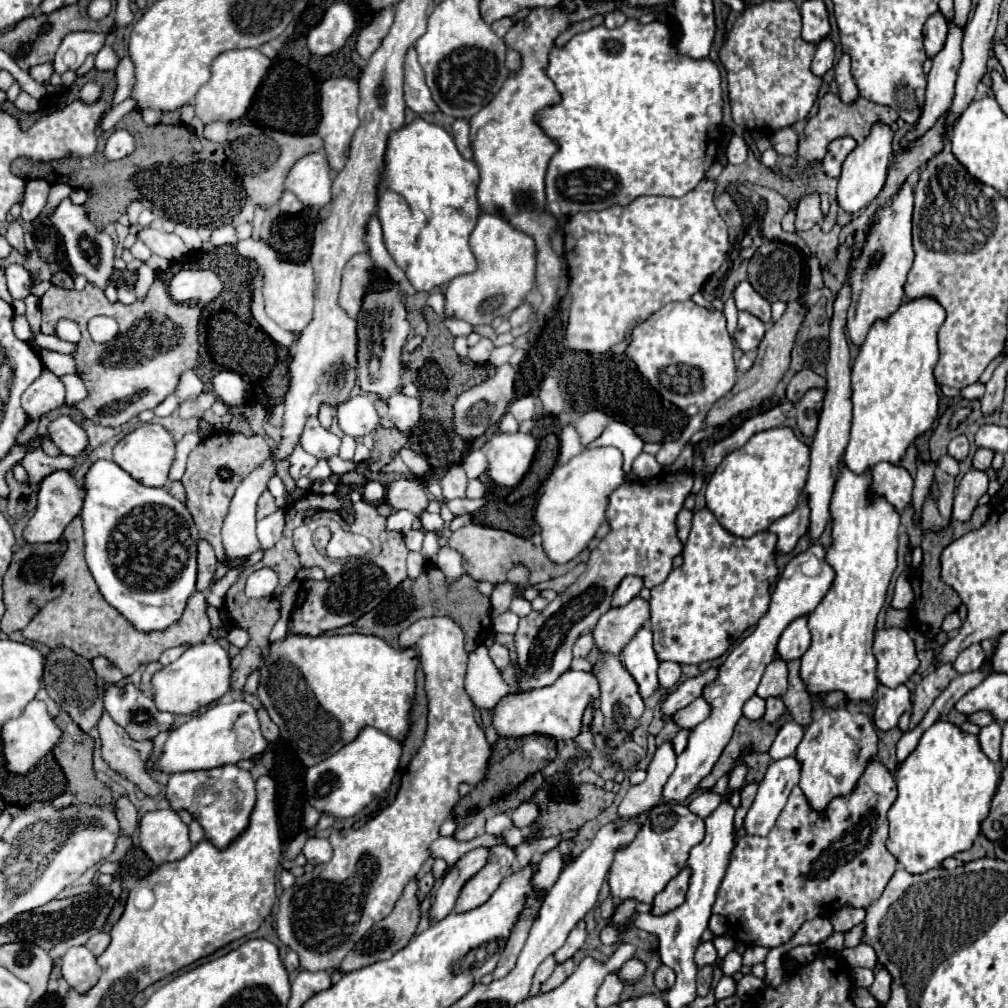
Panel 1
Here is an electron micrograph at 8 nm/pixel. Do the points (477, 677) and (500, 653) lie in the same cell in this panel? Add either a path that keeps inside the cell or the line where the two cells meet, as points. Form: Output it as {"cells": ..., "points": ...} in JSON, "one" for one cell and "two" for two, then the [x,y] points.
{"cells":"two","points":[[489,647],[488,652],[490,658],[494,661],[496,668],[498,668],[498,670],[501,671]]}

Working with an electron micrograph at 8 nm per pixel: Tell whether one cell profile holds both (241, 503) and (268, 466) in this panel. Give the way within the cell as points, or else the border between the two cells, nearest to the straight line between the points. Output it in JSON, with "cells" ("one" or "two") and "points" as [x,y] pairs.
{"cells":"one","points":[[255,485]]}

